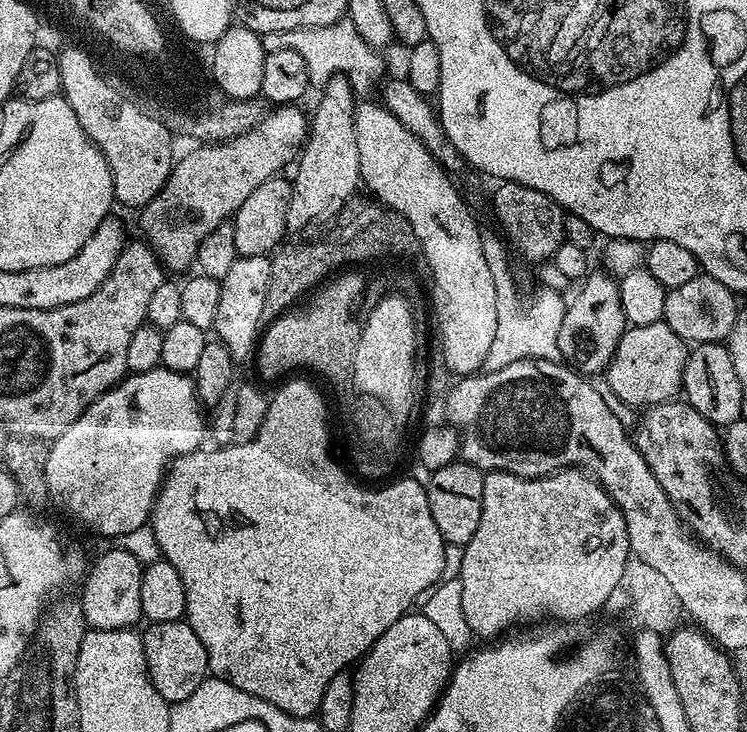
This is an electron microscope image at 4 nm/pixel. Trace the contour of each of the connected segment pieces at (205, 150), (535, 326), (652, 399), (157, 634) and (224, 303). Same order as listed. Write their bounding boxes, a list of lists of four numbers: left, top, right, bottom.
[[138,106,310,273],[481,226,565,371],[604,320,690,410],[142,619,209,706],[214,255,272,362]]

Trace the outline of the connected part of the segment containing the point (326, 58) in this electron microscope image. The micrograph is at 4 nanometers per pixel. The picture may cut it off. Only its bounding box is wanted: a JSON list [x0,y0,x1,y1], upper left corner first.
[260,18,384,89]

